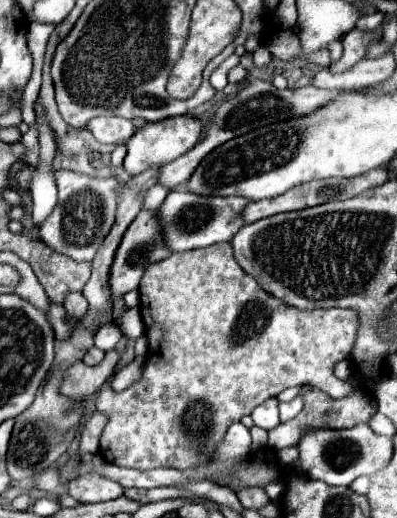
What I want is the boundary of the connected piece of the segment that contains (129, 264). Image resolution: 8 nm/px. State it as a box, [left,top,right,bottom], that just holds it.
[110,213,170,301]

